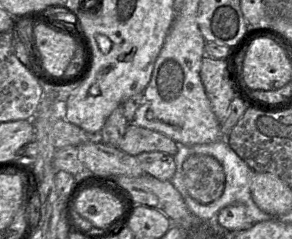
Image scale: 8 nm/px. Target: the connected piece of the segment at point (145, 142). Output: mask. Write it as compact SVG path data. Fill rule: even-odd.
M129 124L118 148L135 157L143 152L163 152L174 156L178 144L162 133Z

